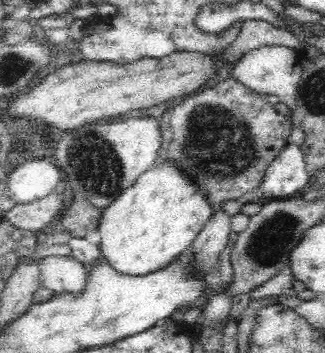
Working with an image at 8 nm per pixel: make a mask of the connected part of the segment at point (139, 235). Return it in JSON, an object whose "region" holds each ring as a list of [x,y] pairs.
{"region":[[[174,157],[158,158],[153,163],[153,167],[143,171],[135,179],[135,183],[127,188],[111,205],[102,208],[102,214],[98,219],[103,256],[117,271],[123,273],[143,275],[167,265],[171,259],[175,259],[192,245],[193,240],[214,212],[207,188],[201,185],[194,175],[187,175],[182,163]]]}

